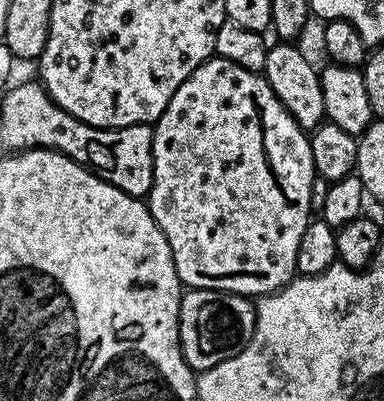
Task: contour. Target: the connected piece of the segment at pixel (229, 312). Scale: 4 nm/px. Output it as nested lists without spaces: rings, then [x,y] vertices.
[[[205,288],[187,289],[180,297],[179,342],[187,365],[197,374],[213,369],[220,362],[228,361],[240,353],[252,341],[255,329],[256,307],[249,297]]]

